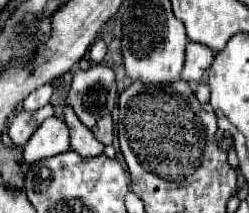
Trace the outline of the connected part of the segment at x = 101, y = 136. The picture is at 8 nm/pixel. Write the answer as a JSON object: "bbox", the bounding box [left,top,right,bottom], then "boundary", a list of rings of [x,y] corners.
{"bbox":[93,116,113,146],"boundary":[[[111,116],[101,118],[101,120],[97,122],[97,128],[93,128],[93,134],[95,134],[95,138],[97,138],[101,144],[109,146],[109,144],[113,142],[113,122],[111,122]]]}

